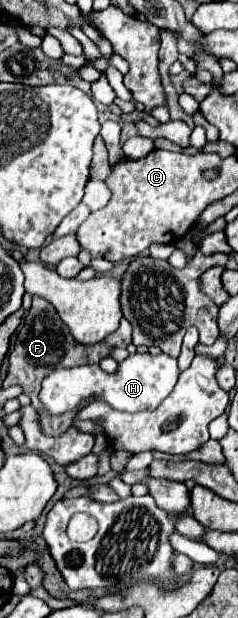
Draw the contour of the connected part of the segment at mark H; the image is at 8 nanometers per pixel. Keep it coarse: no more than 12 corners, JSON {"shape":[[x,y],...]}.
{"shape":[[131,354],[97,364],[55,370],[39,396],[51,414],[97,396],[121,412],[155,410],[177,360]]}

